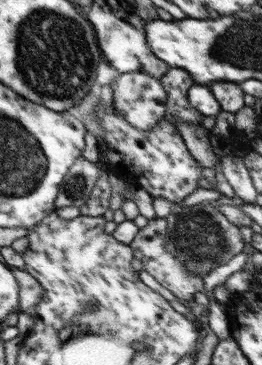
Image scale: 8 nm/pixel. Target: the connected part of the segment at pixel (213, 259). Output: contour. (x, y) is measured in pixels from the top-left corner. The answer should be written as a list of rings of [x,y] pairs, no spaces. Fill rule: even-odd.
[[[202,203],[188,207],[175,204],[164,221],[167,253],[171,253],[173,259],[185,262],[197,277],[204,278],[211,270],[227,263],[243,249],[244,242],[238,227],[225,219],[217,204]]]

